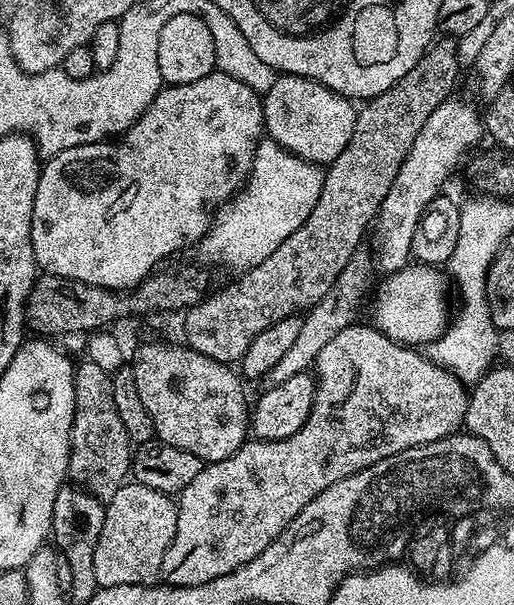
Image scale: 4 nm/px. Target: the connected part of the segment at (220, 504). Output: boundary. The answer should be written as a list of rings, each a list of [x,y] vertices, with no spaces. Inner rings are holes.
[[[355,322],[349,328],[340,330],[340,334],[336,334],[336,338],[332,338],[332,342],[328,342],[328,346],[324,346],[324,350],[320,350],[320,354],[314,359],[312,372],[316,377],[316,383],[312,410],[308,414],[304,426],[296,434],[289,436],[286,440],[251,439],[243,444],[242,449],[236,454],[232,454],[220,462],[206,464],[200,470],[200,474],[196,474],[196,478],[177,497],[178,525],[176,526],[176,534],[174,541],[171,542],[164,554],[164,562],[162,563],[161,579],[165,583],[172,586],[200,586],[204,582],[212,582],[212,578],[220,578],[224,574],[244,566],[252,558],[256,558],[256,554],[263,552],[298,517],[300,510],[304,510],[304,506],[308,506],[308,502],[312,502],[312,498],[316,498],[321,492],[328,490],[328,486],[332,486],[384,458],[395,456],[421,444],[436,442],[445,436],[455,435],[465,425],[470,398],[467,385],[463,384],[456,374],[452,374],[447,368],[441,368],[437,362],[430,359],[429,355],[422,353],[421,356],[418,353],[421,351],[417,347],[400,344],[398,341],[385,336],[379,328],[375,328],[369,323],[366,323],[367,325],[362,323]]]

